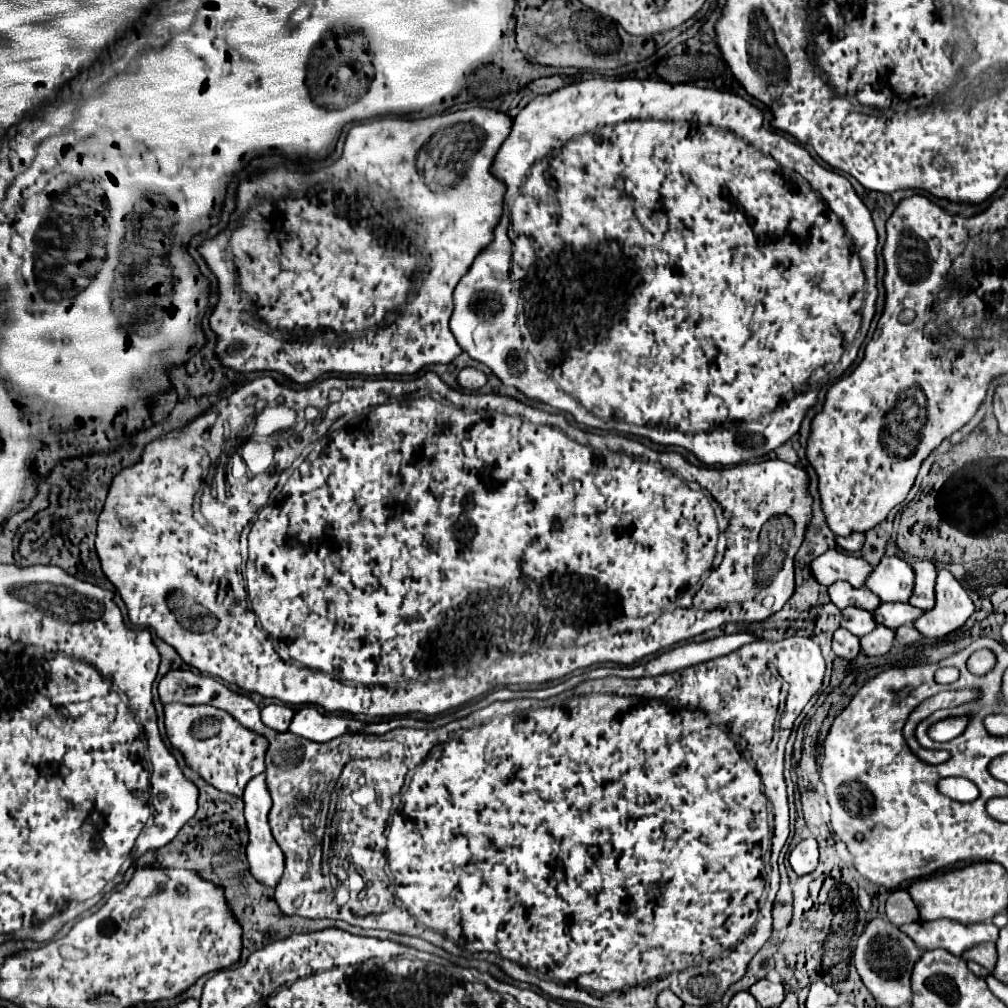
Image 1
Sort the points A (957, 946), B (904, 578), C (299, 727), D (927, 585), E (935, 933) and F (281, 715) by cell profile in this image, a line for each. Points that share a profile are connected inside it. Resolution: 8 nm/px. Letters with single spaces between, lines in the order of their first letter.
A E
B
C
D
F

